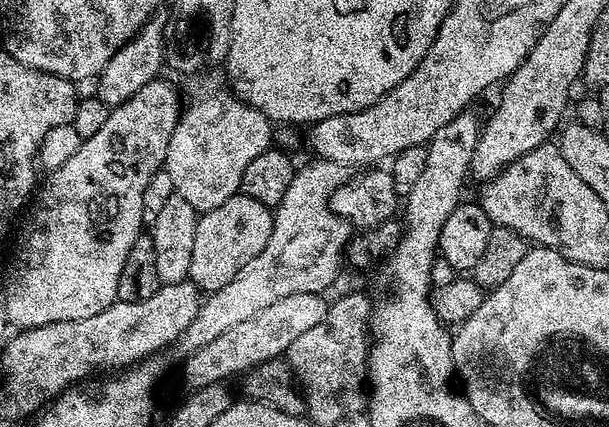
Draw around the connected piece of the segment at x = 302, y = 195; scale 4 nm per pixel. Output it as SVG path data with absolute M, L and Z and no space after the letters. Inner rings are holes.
M312 160L309 166L300 166L296 175L290 180L290 188L286 188L286 196L274 208L272 216L272 231L270 240L266 240L266 248L230 280L222 288L211 291L201 301L198 312L191 324L182 331L174 343L174 351L177 359L188 358L198 348L210 344L214 336L222 336L226 328L234 328L234 324L242 324L242 320L250 320L262 312L262 308L270 308L277 300L286 300L286 296L295 294L318 294L323 295L324 289L340 274L340 265L345 265L346 251L350 241L350 227L344 218L340 218L332 210L328 201L343 182L349 181L349 167L337 162L326 162L323 160Z

